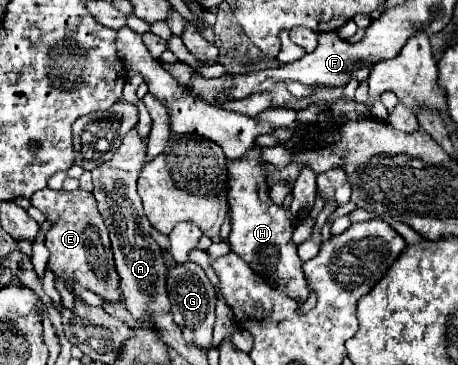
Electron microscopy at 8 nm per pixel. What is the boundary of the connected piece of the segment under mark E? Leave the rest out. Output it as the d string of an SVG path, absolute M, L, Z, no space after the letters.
M44 187L42 191L36 191L36 195L32 195L30 201L52 223L52 227L46 231L46 247L50 251L48 269L52 271L54 279L64 281L66 285L78 283L84 289L102 297L108 305L120 303L120 277L112 263L108 229L96 209L94 195L82 189L54 191L50 187Z

